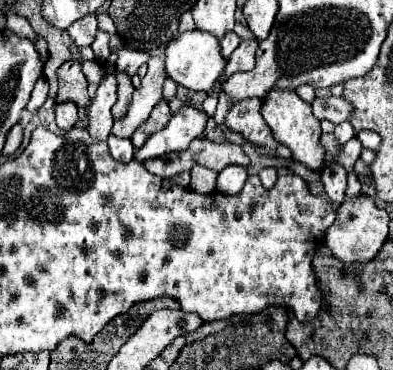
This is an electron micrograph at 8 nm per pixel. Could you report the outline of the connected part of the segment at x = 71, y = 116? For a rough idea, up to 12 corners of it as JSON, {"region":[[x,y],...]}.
{"region":[[55,106],[57,126],[67,132],[77,124],[77,106]]}

